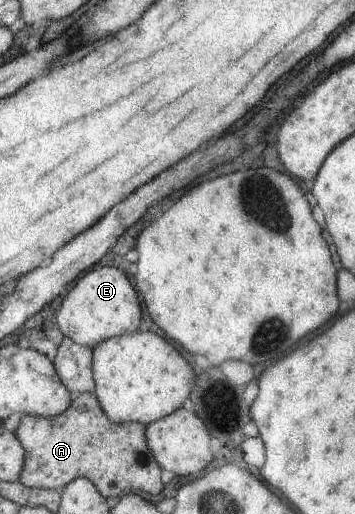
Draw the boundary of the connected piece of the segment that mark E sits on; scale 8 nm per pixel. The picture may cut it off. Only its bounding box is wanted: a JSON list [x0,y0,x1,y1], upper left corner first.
[55,267,142,348]

